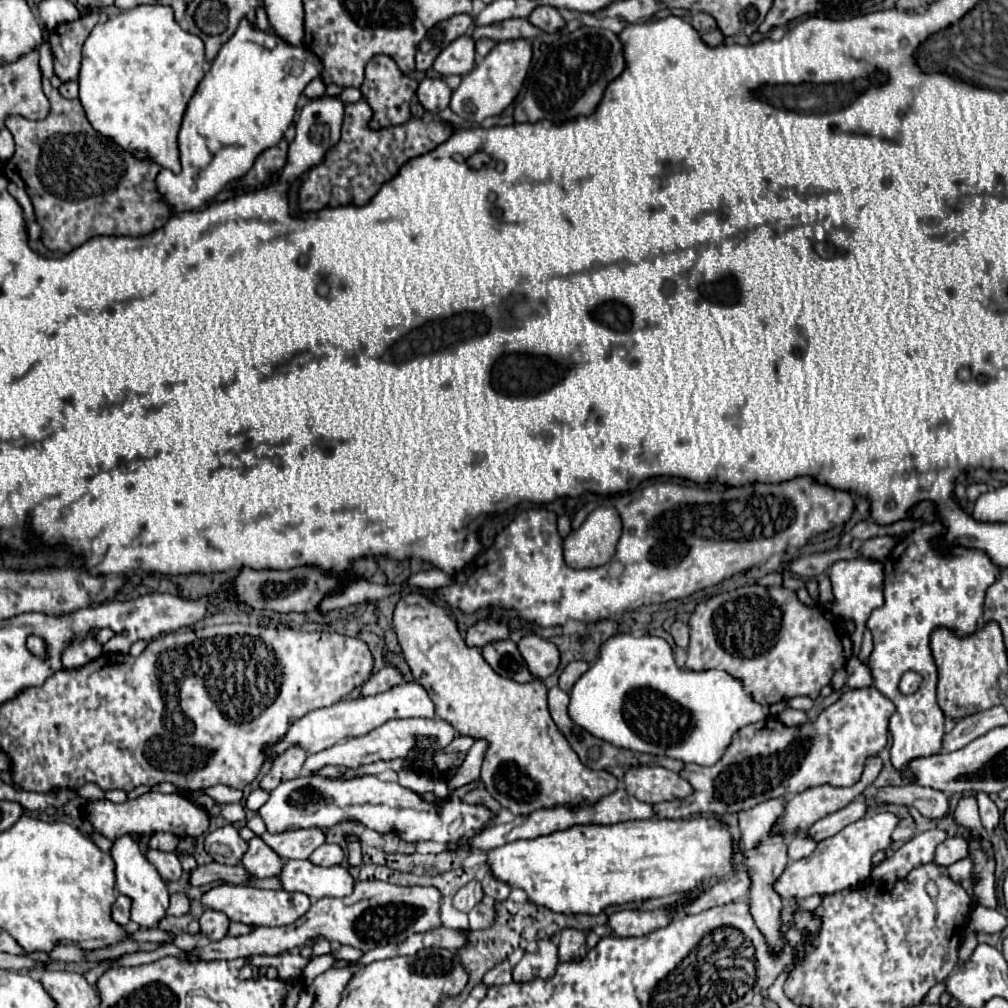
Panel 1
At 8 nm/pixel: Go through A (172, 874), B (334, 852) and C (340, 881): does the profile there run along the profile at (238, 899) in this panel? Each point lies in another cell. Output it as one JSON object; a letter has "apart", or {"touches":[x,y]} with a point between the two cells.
{"A":"apart","B":"apart","C":{"touches":[299,892]}}

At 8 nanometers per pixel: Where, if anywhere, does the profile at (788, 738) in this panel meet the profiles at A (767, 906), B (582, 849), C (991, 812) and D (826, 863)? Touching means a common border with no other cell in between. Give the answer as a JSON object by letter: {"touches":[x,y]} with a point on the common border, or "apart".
{"A":{"touches":[760,803]},"B":{"touches":[687,817]},"C":"apart","D":"apart"}

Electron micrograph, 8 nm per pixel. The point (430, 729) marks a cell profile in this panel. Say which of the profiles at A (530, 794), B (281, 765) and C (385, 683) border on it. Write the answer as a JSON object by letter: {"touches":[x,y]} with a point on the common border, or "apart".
{"A":{"touches":[447,722]},"B":{"touches":[303,764]},"C":"apart"}

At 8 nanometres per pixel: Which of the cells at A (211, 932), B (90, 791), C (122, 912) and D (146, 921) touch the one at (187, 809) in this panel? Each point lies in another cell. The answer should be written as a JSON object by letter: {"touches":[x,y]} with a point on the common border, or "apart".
{"A":"apart","B":{"touches":[97,799]},"C":"apart","D":{"touches":[123,835]}}

